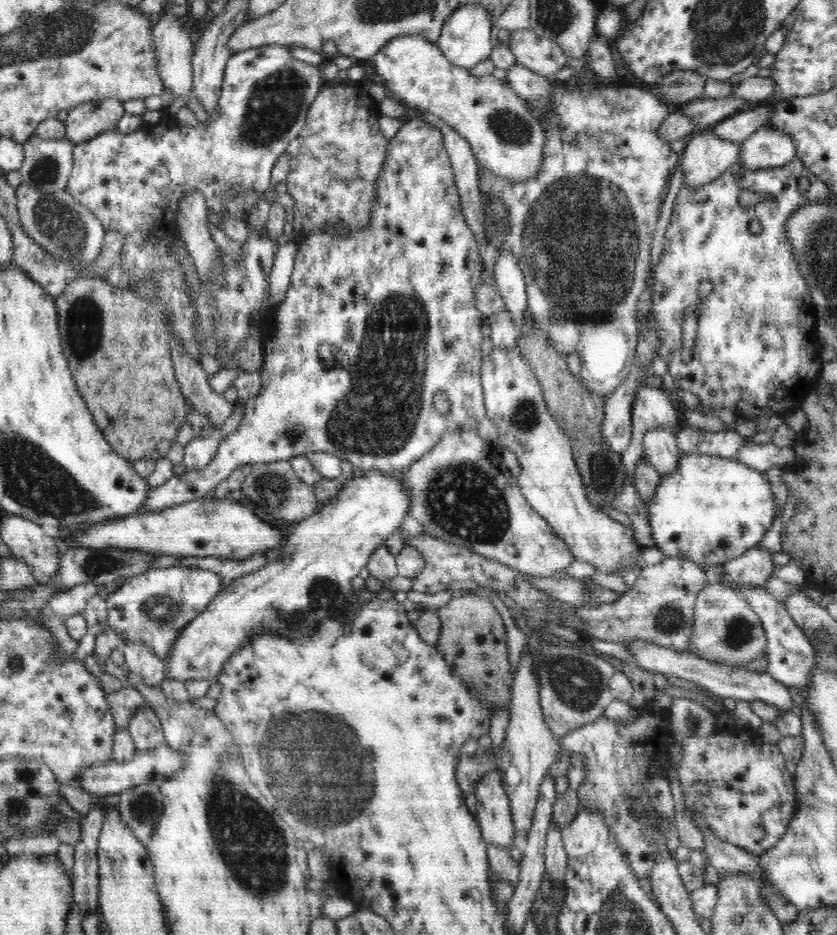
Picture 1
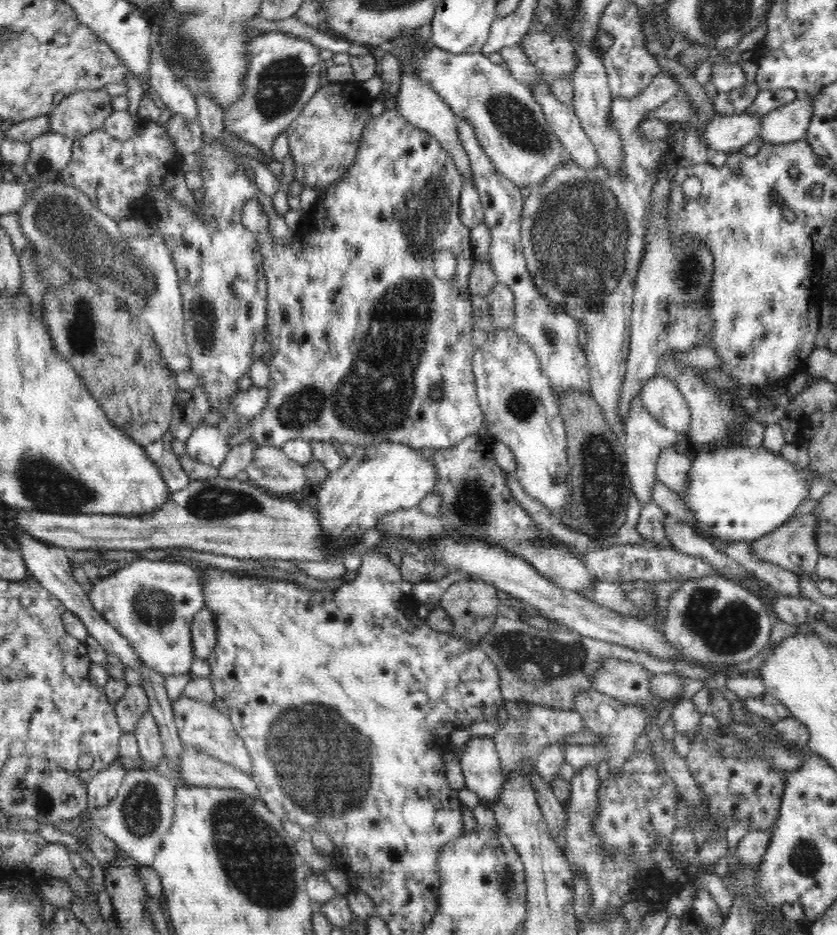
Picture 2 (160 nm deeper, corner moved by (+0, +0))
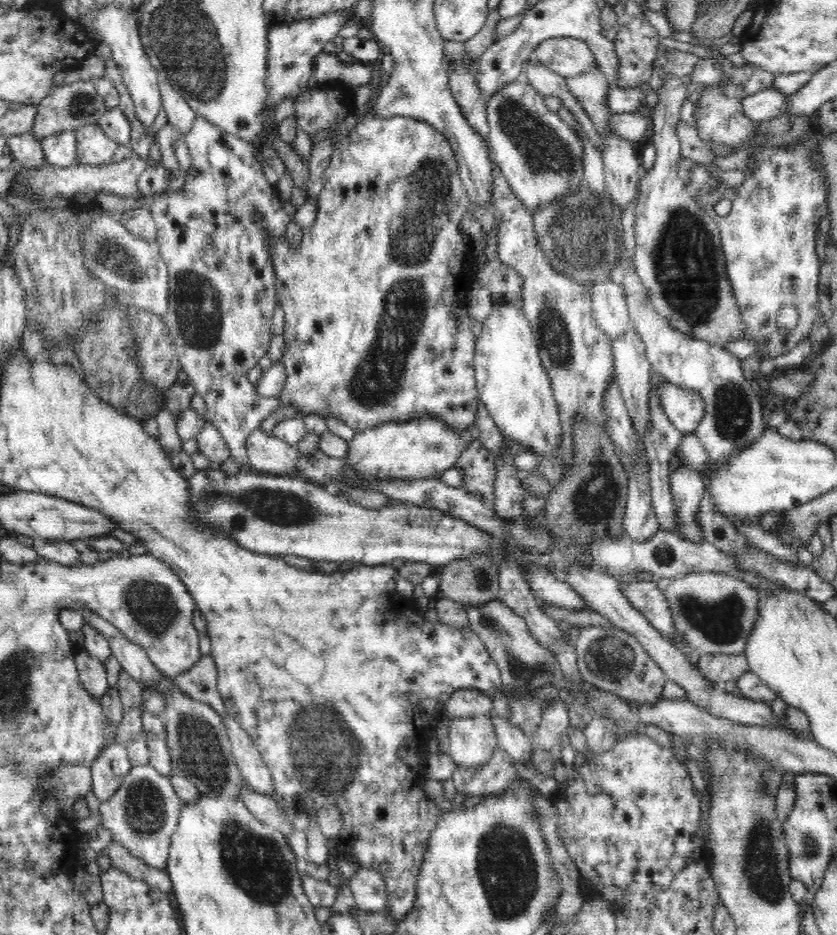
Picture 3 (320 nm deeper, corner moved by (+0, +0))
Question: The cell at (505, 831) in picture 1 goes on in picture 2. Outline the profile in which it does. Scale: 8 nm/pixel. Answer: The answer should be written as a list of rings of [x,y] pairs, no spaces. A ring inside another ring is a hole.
[[[472,736],[463,748],[459,765],[465,788],[473,790],[480,797],[480,804],[491,809],[506,782],[495,738]]]

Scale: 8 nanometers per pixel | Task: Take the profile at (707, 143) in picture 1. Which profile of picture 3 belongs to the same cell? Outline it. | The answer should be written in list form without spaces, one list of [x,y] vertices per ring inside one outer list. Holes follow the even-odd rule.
[[[770,86],[744,98],[742,111],[755,124],[760,125],[761,122],[778,118],[778,116],[784,114],[786,106],[788,106],[788,98],[790,98],[790,95],[780,93],[776,87]]]

